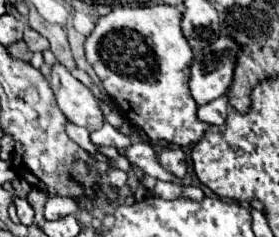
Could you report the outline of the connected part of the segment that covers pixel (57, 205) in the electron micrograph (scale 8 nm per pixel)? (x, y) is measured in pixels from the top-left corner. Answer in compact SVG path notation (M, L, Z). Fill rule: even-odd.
M47 198L45 208L43 208L43 218L59 220L59 218L65 218L75 212L79 212L79 206L73 198Z

